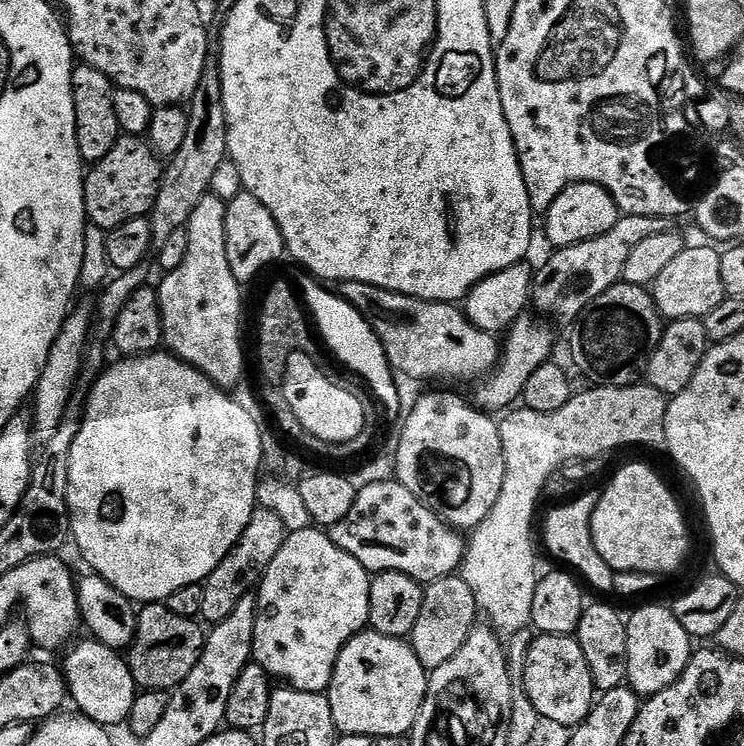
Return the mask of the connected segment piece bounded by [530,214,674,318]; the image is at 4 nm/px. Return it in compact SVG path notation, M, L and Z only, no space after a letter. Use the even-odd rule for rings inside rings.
M621 215L620 221L606 234L569 248L553 251L552 257L541 268L537 267L532 281L531 307L537 308L544 316L568 316L575 318L598 294L610 290L621 283L626 258L634 251L634 246L640 245L650 234L662 234L673 231L671 219L663 216L630 216Z

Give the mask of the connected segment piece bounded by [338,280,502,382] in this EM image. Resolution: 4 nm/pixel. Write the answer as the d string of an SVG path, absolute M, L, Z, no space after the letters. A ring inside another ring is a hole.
M343 281L338 288L339 295L348 301L362 314L362 318L374 330L380 339L388 362L401 377L413 376L416 380L474 380L488 376L497 367L501 357L501 345L491 332L483 332L468 320L463 311L460 312L455 303L437 302L434 300L419 300L401 292L391 292L378 286L370 286L366 282Z

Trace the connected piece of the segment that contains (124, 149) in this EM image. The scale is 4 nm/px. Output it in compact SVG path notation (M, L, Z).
M121 135L120 141L97 164L87 169L84 178L84 201L88 219L97 228L110 229L130 222L130 218L148 216L160 189L162 160L147 139Z

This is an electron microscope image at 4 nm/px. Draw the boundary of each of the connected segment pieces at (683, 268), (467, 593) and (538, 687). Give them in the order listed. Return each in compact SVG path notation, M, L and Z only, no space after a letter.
M685 247L684 252L678 254L674 262L667 264L662 274L658 274L650 291L657 310L669 321L695 320L708 316L710 310L714 310L714 306L718 306L726 298L722 286L720 252L712 248Z
M459 574L427 585L422 598L422 614L418 614L418 622L410 637L414 654L418 654L418 662L422 662L422 666L429 670L442 666L442 662L450 662L450 658L462 650L472 629L477 627L476 616L478 617L478 609L474 590L466 586Z
M537 635L526 654L522 684L522 691L533 703L539 719L561 724L567 730L575 729L587 718L597 695L590 666L586 666L586 654L582 654L582 646L578 646L575 635Z

